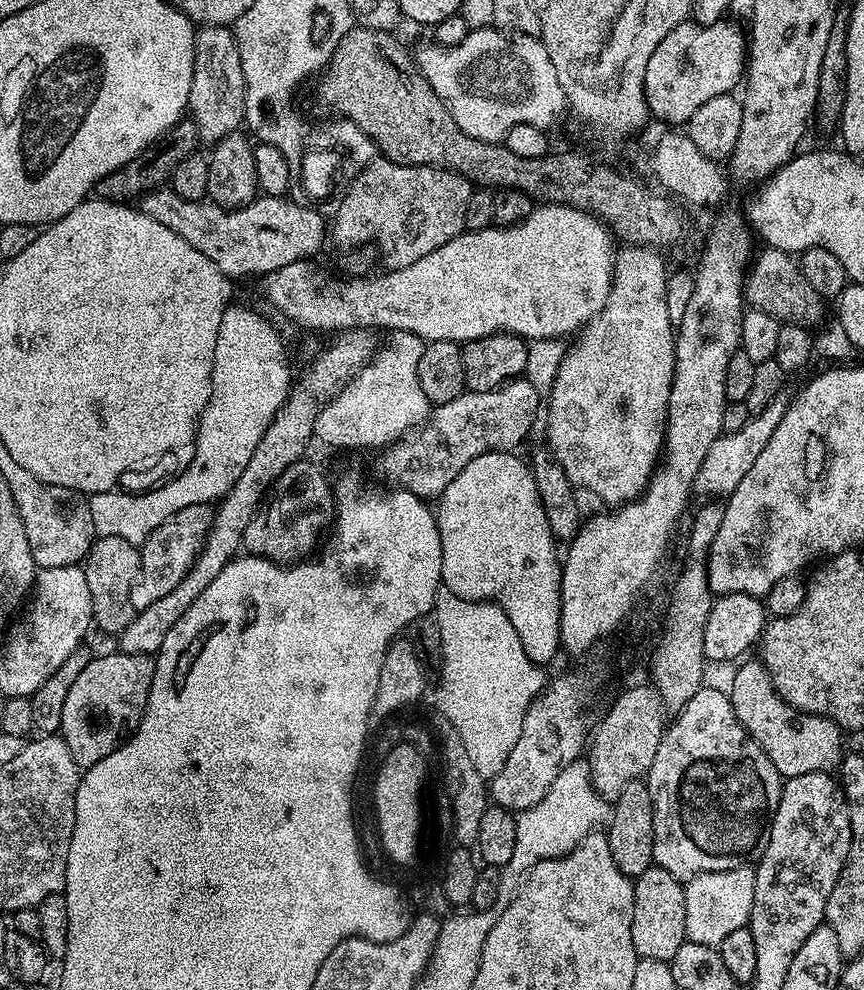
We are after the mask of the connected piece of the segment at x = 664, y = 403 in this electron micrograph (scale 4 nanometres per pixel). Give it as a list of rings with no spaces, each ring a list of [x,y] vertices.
[[[624,246],[617,251],[616,263],[612,265],[612,289],[606,298],[606,306],[602,306],[599,314],[585,328],[581,328],[575,339],[571,341],[573,342],[572,349],[569,347],[565,351],[564,358],[560,361],[560,369],[556,372],[554,382],[546,396],[546,416],[548,412],[546,447],[548,451],[560,463],[566,478],[573,486],[579,486],[581,489],[584,487],[586,491],[593,492],[598,499],[612,504],[608,506],[619,506],[636,499],[643,492],[644,487],[648,485],[649,478],[658,467],[664,446],[664,427],[668,424],[668,403],[676,365],[676,334],[670,322],[670,313],[666,311],[666,282],[670,275],[670,268],[664,265],[664,260],[660,256],[663,255],[657,249],[647,246]]]

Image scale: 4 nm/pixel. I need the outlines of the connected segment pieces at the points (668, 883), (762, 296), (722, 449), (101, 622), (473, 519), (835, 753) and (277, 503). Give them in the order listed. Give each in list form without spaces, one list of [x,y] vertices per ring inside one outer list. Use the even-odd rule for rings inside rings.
[[[647,868],[634,880],[632,937],[637,957],[642,960],[672,961],[678,946],[686,942],[686,898],[684,884],[670,870]]]
[[[764,246],[761,249],[761,252],[759,249],[755,253],[744,277],[744,299],[747,307],[762,310],[762,314],[770,314],[781,324],[800,324],[807,329],[811,329],[812,324],[819,325],[825,319],[825,301],[816,293],[814,286],[806,282],[799,263],[789,253],[777,248]]]
[[[783,395],[776,396],[766,410],[749,415],[746,426],[742,430],[723,433],[706,450],[706,458],[702,458],[702,466],[692,483],[692,491],[700,498],[727,498],[738,486],[742,478],[750,472],[751,466],[758,459],[762,450],[766,449],[766,444],[770,442],[770,436],[774,434],[775,427],[782,420],[784,411],[787,410],[789,401]]]
[[[102,536],[92,542],[92,548],[82,561],[86,586],[90,586],[90,602],[95,627],[104,632],[118,634],[130,626],[137,608],[130,602],[130,590],[136,585],[140,573],[140,548],[124,538]]]
[[[491,452],[474,458],[446,486],[438,498],[440,512],[435,513],[442,542],[440,579],[458,598],[486,600],[500,605],[510,618],[510,626],[518,630],[522,648],[535,664],[548,666],[561,651],[560,642],[560,569],[561,557],[556,556],[558,541],[546,522],[542,498],[538,498],[538,482],[534,482],[529,461],[519,460],[516,452]]]
[[[745,659],[739,665],[741,668],[733,674],[730,695],[734,714],[754,743],[764,751],[766,758],[770,758],[772,765],[784,778],[815,772],[831,773],[839,769],[845,751],[840,741],[842,729],[830,718],[800,712],[786,703],[776,692],[772,676],[765,670],[763,663],[759,659],[752,659]]]
[[[296,460],[289,468],[282,470],[279,478],[272,483],[260,509],[254,518],[250,518],[250,526],[246,526],[244,531],[242,548],[245,553],[264,556],[276,564],[295,564],[317,551],[322,537],[334,523],[336,502],[330,480],[310,460]]]

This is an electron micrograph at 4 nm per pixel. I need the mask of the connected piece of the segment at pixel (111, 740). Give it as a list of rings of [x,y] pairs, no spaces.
[[[113,650],[109,656],[89,659],[86,670],[78,674],[66,706],[62,706],[62,722],[59,735],[64,737],[74,762],[80,769],[102,762],[106,754],[119,748],[139,728],[146,702],[150,698],[156,661],[142,654],[126,654]]]

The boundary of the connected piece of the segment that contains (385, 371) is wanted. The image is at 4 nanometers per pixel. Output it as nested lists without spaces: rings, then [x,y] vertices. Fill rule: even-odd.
[[[392,332],[389,337],[388,345],[380,348],[340,392],[321,407],[314,422],[317,441],[332,448],[383,450],[428,419],[430,405],[416,377],[417,338],[409,332]]]

